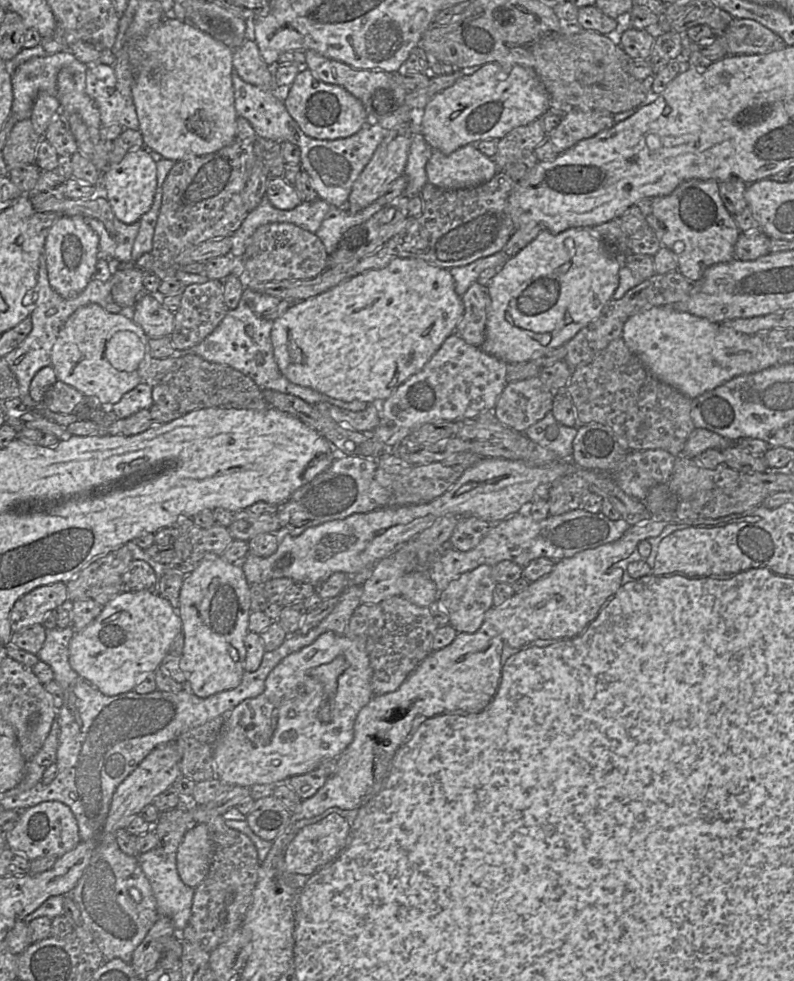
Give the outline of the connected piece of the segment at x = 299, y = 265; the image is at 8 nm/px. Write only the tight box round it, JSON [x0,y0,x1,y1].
[242,223,328,282]

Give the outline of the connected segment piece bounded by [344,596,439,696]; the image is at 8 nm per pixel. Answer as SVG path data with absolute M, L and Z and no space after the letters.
M391 596L377 604L361 603L344 635L364 643L372 668L371 687L377 696L397 690L433 651L432 642L438 627L428 607L417 606L402 596Z

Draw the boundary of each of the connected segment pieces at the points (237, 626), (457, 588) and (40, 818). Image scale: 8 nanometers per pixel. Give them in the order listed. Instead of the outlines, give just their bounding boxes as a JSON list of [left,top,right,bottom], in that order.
[[177,554,251,698],[438,564,497,633],[6,801,80,861]]

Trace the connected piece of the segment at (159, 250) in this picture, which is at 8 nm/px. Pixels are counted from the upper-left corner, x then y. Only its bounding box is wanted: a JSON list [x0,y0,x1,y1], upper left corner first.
[150,139,255,265]

